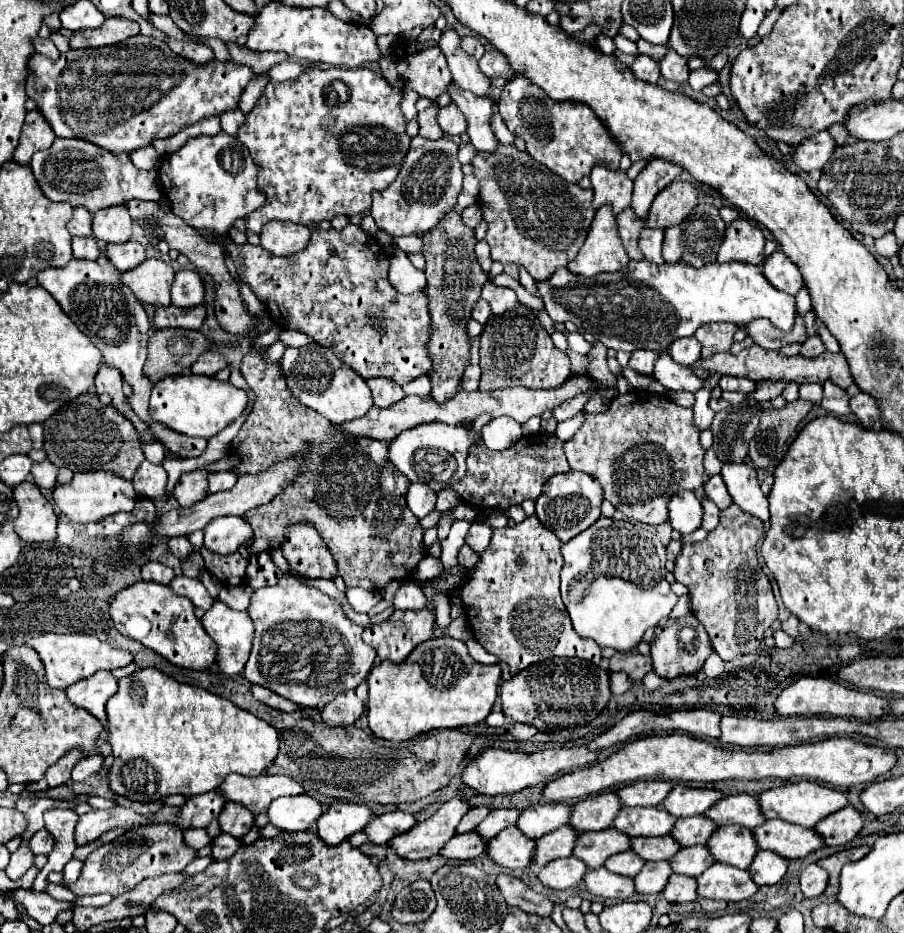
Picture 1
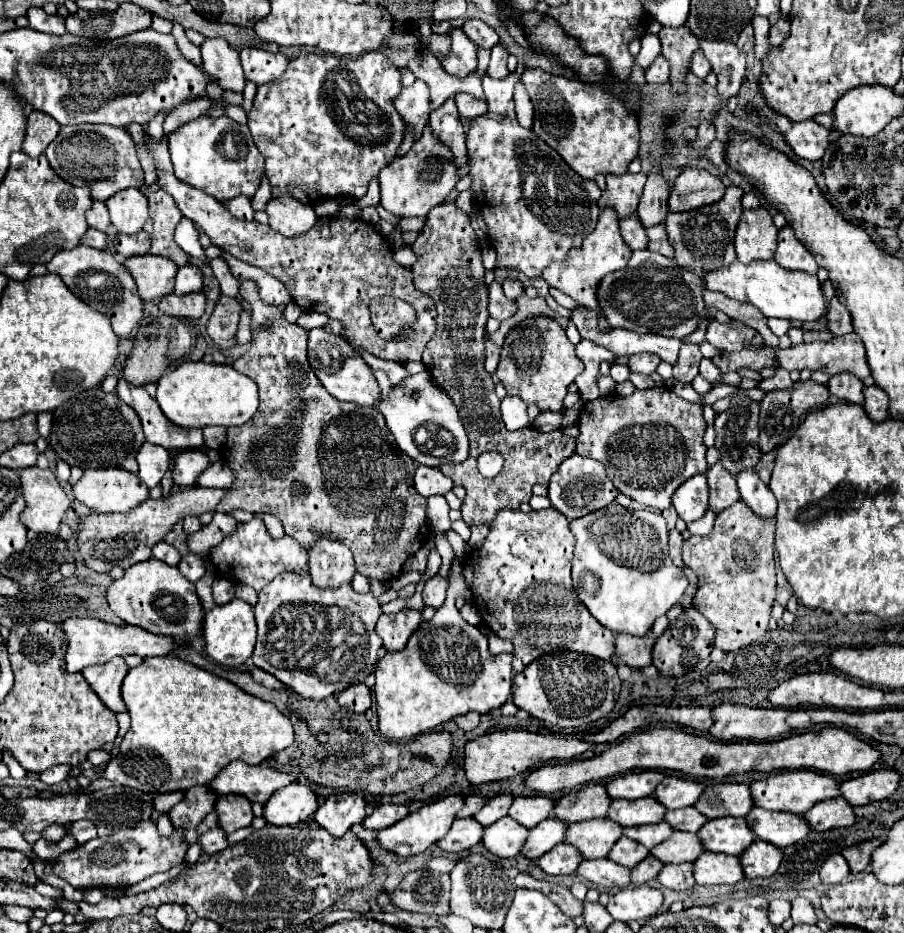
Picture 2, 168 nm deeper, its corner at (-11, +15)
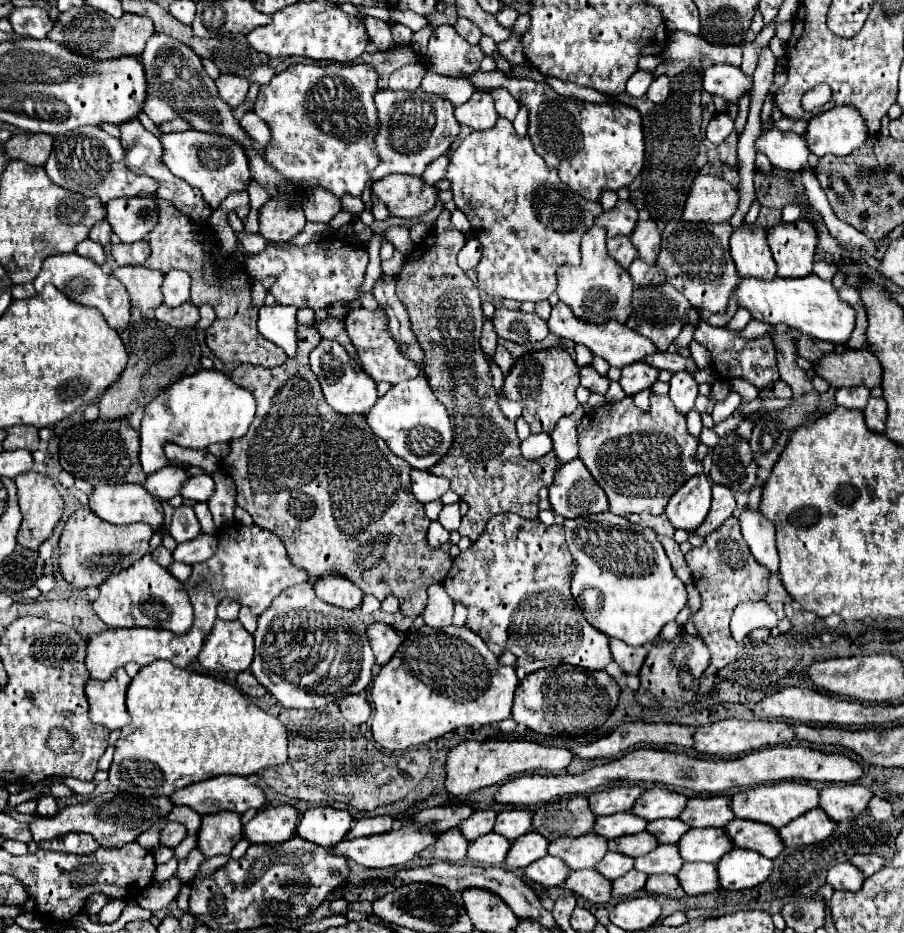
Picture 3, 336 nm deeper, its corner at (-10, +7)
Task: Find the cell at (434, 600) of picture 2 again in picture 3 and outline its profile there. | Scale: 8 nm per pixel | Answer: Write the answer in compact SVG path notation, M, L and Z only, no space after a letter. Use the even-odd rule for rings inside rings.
M433 584L427 588L427 606L423 610L423 618L431 628L445 628L453 622L453 602L445 592L443 584Z

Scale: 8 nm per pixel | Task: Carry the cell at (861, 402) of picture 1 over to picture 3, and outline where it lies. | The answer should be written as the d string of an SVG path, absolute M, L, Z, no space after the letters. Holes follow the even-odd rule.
M869 398L867 408L863 410L867 428L871 432L885 432L885 422L887 422L887 404L883 398Z

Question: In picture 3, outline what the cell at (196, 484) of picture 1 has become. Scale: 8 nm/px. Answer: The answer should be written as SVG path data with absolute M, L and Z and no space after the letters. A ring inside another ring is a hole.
M169 464L169 466L161 468L159 472L147 476L143 486L151 496L155 496L159 500L169 500L179 494L179 490L183 488L183 484L187 480L189 480L189 474L183 466Z

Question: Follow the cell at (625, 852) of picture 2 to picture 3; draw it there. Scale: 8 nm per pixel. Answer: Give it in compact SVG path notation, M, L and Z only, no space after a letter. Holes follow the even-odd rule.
M607 852L605 858L595 866L595 870L599 870L605 878L615 880L623 874L627 874L633 868L633 858L623 856L623 854L615 854L615 852Z

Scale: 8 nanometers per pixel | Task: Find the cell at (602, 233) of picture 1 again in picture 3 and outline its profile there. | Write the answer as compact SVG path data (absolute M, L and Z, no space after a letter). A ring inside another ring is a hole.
M593 226L585 232L581 240L581 264L577 268L569 264L557 268L557 294L559 300L575 312L575 316L587 322L607 322L609 318L627 322L627 318L631 316L633 280L629 272L609 256L605 240L607 232L599 226Z

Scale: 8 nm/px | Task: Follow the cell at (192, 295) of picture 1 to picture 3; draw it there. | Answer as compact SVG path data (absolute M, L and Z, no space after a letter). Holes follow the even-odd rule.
M171 270L165 274L163 282L163 296L165 304L169 308L177 308L183 302L189 302L189 290L191 290L191 276L183 270Z

